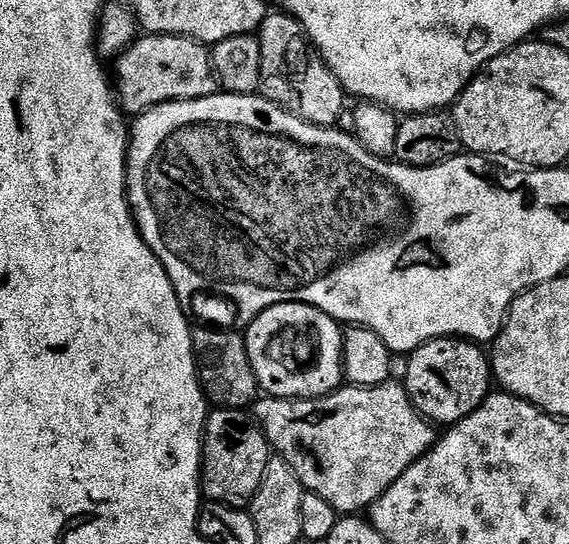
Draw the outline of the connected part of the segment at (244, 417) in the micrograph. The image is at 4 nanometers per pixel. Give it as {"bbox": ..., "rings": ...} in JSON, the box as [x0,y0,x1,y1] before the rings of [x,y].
{"bbox":[202,409,272,507],"rings":[[[212,409],[207,416],[207,428],[203,431],[202,497],[223,506],[250,507],[257,488],[261,488],[261,476],[265,476],[265,468],[272,456],[267,437],[247,410]]]}

